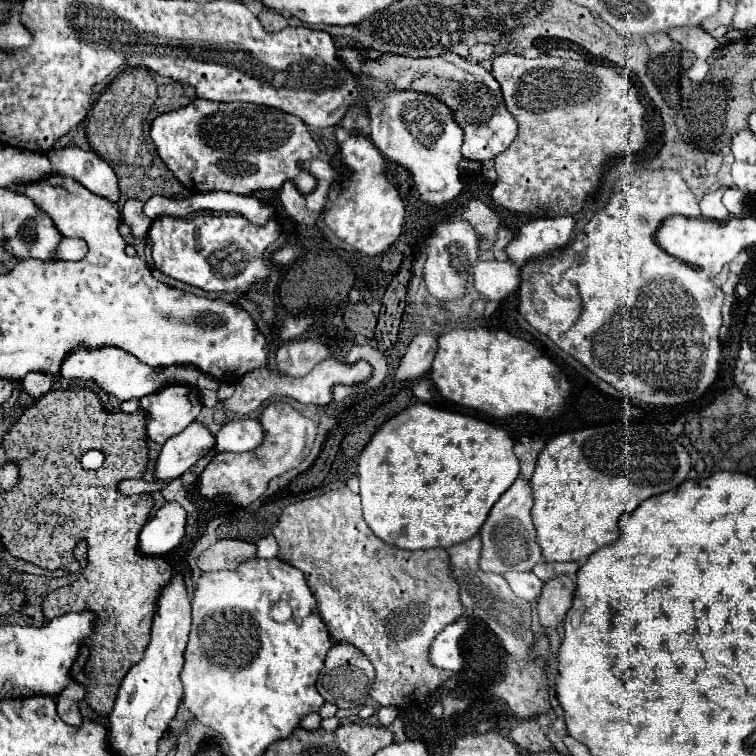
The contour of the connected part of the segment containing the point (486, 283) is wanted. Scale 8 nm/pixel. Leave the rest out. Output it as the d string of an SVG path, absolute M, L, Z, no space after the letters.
M509 261L479 263L473 269L473 287L487 301L501 301L519 289L519 269Z

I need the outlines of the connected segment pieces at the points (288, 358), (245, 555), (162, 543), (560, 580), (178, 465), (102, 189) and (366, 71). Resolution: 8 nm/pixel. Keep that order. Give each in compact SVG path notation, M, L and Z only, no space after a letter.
M311 339L287 341L281 347L277 347L277 353L275 353L279 373L291 375L291 377L307 375L319 361L327 357L331 357L329 349L319 341L311 341Z
M225 539L217 541L205 553L201 553L197 565L203 573L209 573L221 569L235 569L239 563L249 561L249 557L257 557L253 543L243 543L239 539Z
M167 501L155 517L151 517L139 535L139 551L145 555L165 555L185 537L187 511L175 501Z
M559 575L543 585L543 591L537 601L537 611L539 611L539 621L545 629L557 629L567 611L573 605L575 597L575 581L567 575Z
M193 421L185 431L167 439L163 445L155 475L159 481L183 475L197 459L205 457L215 447L215 435L207 425Z
M69 145L63 149L47 151L47 159L51 161L53 173L71 175L91 193L101 195L113 203L119 201L119 177L111 169L111 165L97 153Z
M343 47L339 49L339 61L351 73L381 79L393 89L413 89L439 97L439 101L443 101L451 109L451 113L455 113L455 121L459 121L459 127L465 133L461 147L465 159L495 159L511 145L517 135L517 123L505 107L501 87L493 73L455 53L445 53L439 57L407 57L383 53L377 59L369 59L359 49Z

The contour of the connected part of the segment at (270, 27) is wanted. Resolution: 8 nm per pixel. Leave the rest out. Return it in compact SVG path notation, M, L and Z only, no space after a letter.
M263 7L259 13L257 13L259 21L263 23L263 27L267 31L281 31L283 27L287 27L287 19L279 13L279 11L271 11L267 7Z

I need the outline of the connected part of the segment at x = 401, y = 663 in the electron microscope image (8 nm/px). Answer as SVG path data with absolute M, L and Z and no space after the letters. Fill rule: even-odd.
M347 487L287 505L275 525L273 535L279 543L279 559L295 565L309 577L307 583L317 599L321 619L327 625L333 641L355 645L375 665L377 677L371 689L371 697L379 705L405 708L411 705L411 701L422 703L427 695L437 691L447 679L455 675L447 673L447 669L435 669L431 661L427 661L431 639L435 639L441 629L445 629L449 623L455 623L463 615L463 605L457 595L459 583L451 573L449 553L445 549L403 551L383 543L363 521L359 495L351 493ZM427 579L443 579L439 597L435 589L437 583L427 583Z

